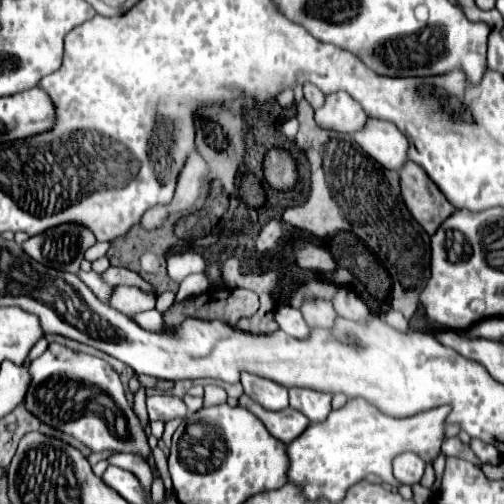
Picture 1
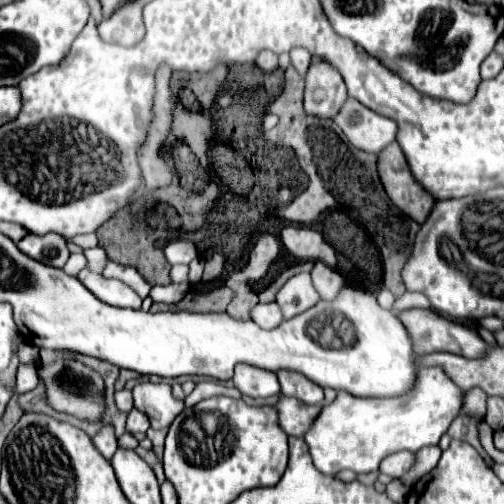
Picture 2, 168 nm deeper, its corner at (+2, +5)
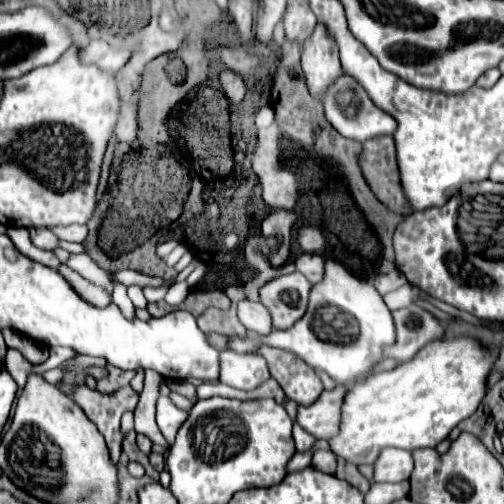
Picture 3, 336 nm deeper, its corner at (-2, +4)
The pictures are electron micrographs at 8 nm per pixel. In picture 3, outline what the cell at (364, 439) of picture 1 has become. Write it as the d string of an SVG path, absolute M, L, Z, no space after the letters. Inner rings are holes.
M443 339L431 343L429 347L423 347L423 351L417 353L415 359L405 361L391 371L379 371L365 381L357 381L355 385L351 385L343 399L339 433L329 439L331 451L353 465L373 465L385 447L399 447L405 451L437 447L451 433L451 429L457 427L459 421L471 417L479 407L495 357L497 351L483 349L475 339Z

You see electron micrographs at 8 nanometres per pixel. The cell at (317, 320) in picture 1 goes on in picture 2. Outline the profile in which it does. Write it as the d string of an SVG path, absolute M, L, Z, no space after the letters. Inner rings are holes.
M301 272L287 280L275 296L275 302L279 304L285 320L305 312L307 308L317 304L317 300L319 294L315 292L315 286L311 284L311 276L307 272Z

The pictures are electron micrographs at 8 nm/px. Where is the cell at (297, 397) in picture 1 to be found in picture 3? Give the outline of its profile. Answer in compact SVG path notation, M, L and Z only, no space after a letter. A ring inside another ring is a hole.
M263 349L273 379L281 385L285 395L299 405L311 405L323 393L323 383L317 373L299 361L293 353L281 349Z

